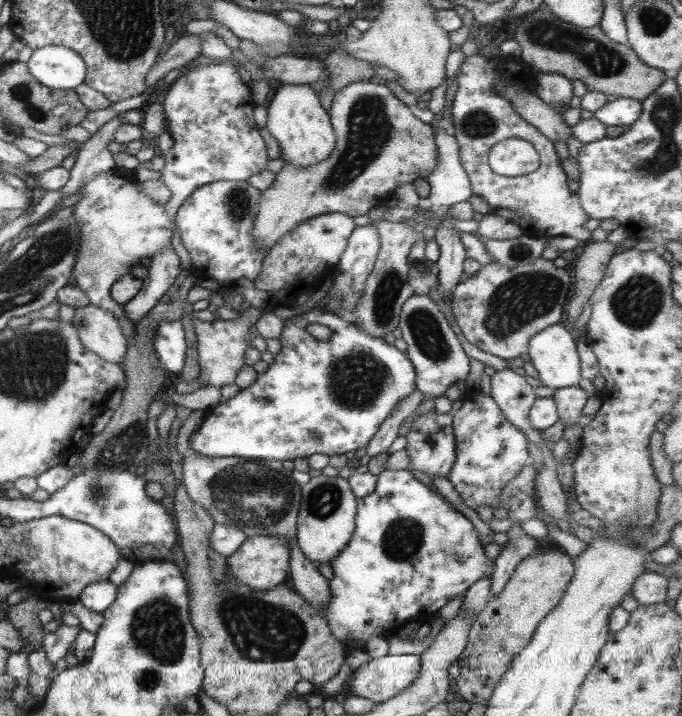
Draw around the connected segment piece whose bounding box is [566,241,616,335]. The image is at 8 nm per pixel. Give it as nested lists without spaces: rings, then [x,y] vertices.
[[[607,241],[593,242],[583,246],[573,260],[573,286],[570,297],[567,300],[567,317],[569,321],[566,327],[576,335],[573,322],[579,317],[583,305],[588,303],[593,289],[599,285],[603,278],[605,267],[613,255],[616,245]]]

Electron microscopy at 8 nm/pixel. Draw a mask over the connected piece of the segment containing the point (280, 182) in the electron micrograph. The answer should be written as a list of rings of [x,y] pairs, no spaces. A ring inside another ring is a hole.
[[[353,81],[334,92],[329,107],[330,123],[335,134],[333,150],[323,161],[306,168],[284,163],[267,190],[261,191],[254,224],[250,236],[258,250],[269,250],[281,236],[301,222],[328,214],[341,212],[346,216],[367,216],[371,208],[386,204],[399,184],[426,179],[437,163],[437,148],[430,123],[423,123],[409,111],[409,107],[397,99],[385,85],[369,81]]]

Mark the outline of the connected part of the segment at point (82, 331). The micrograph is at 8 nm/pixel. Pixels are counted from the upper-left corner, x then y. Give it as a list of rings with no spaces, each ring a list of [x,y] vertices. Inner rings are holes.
[[[88,305],[74,310],[73,319],[70,324],[78,333],[80,342],[93,354],[97,354],[101,360],[105,362],[117,363],[126,351],[126,338],[123,336],[121,328],[115,318],[110,313],[100,310],[99,308]]]

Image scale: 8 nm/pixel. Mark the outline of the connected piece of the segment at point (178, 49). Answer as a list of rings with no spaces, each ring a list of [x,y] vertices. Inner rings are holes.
[[[187,34],[183,38],[177,39],[171,45],[168,45],[158,57],[158,60],[149,67],[143,84],[145,84],[146,93],[153,93],[157,87],[158,80],[166,75],[169,70],[184,66],[200,55],[201,38],[199,35]]]

